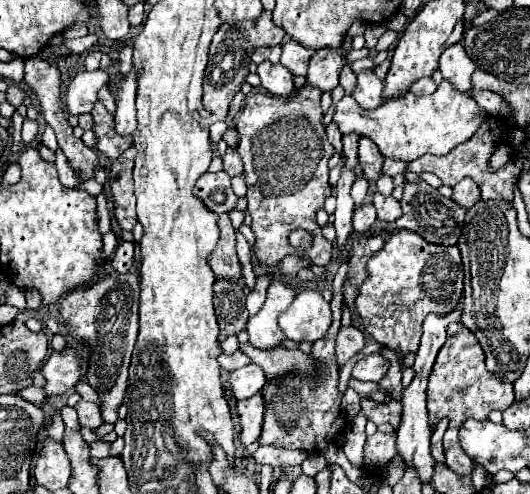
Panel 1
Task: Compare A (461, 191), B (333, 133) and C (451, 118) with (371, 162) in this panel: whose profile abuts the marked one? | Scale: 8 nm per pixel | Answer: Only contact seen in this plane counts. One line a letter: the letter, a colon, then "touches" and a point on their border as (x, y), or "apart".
A: apart
B: apart
C: touches (375, 144)

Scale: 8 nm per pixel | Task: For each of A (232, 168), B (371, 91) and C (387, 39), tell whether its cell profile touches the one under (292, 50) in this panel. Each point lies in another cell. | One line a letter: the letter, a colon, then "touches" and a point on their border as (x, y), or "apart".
A: apart
B: apart
C: apart

